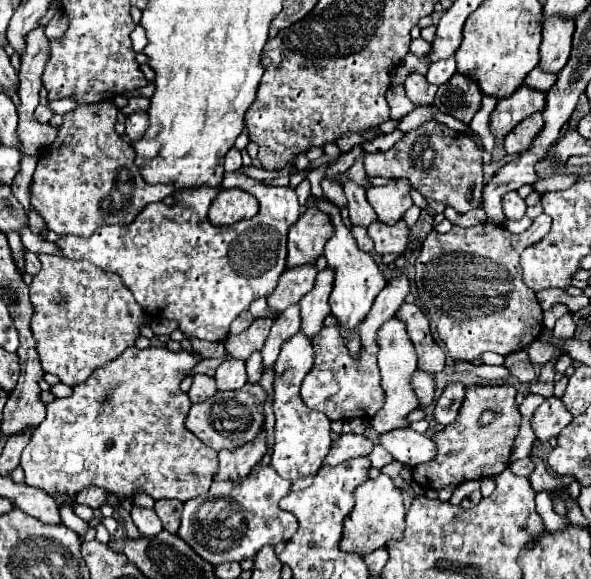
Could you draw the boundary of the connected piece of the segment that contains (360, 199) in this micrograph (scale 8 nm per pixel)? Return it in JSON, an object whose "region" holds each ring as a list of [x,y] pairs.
{"region":[[[350,181],[344,183],[344,193],[348,197],[348,211],[350,211],[350,221],[352,225],[362,225],[362,227],[370,227],[376,221],[376,213],[374,209],[370,209],[368,201],[366,201],[366,191]]]}

